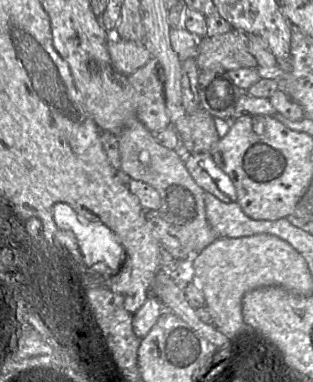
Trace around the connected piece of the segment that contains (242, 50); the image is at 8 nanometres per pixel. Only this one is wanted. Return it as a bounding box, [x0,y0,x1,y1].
[195,30,257,71]

